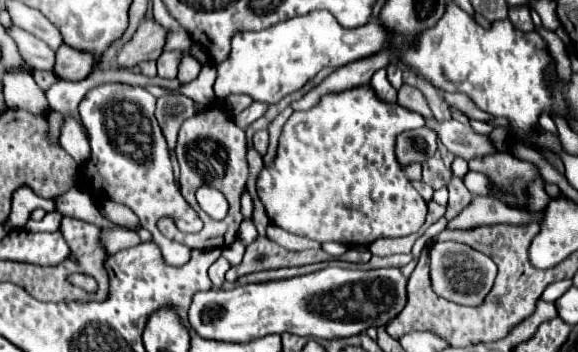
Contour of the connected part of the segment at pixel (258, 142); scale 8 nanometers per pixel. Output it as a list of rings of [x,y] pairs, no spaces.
[[[257,131],[253,135],[253,147],[257,149],[257,153],[263,157],[267,153],[267,145],[269,145],[269,135],[267,131]]]

